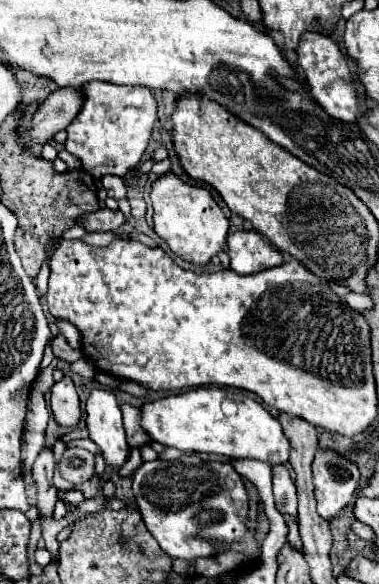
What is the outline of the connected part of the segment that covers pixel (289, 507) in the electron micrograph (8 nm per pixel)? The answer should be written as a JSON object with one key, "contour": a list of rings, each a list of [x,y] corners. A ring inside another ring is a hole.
{"contour":[[[286,465],[272,467],[272,483],[274,483],[274,501],[280,513],[296,515],[296,487],[290,479]]]}

